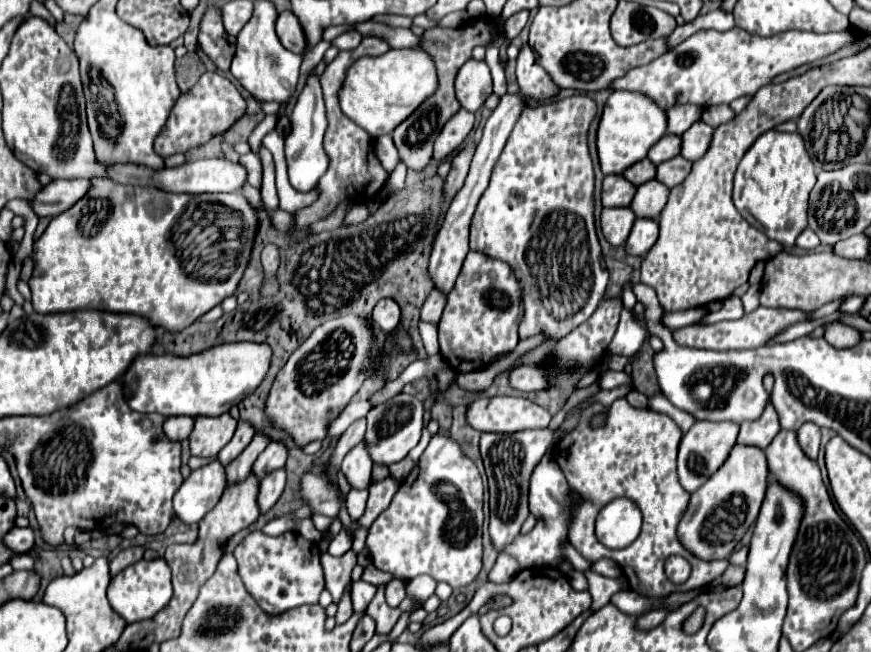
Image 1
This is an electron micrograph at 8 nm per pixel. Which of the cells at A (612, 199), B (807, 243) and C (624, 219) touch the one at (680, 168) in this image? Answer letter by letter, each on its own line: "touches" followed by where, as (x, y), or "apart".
A: apart
B: apart
C: apart

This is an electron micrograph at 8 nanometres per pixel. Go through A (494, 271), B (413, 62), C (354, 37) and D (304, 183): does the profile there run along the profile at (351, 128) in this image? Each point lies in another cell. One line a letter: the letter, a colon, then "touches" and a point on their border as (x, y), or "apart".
A: apart
B: touches (341, 87)
C: touches (354, 48)
D: touches (324, 132)

